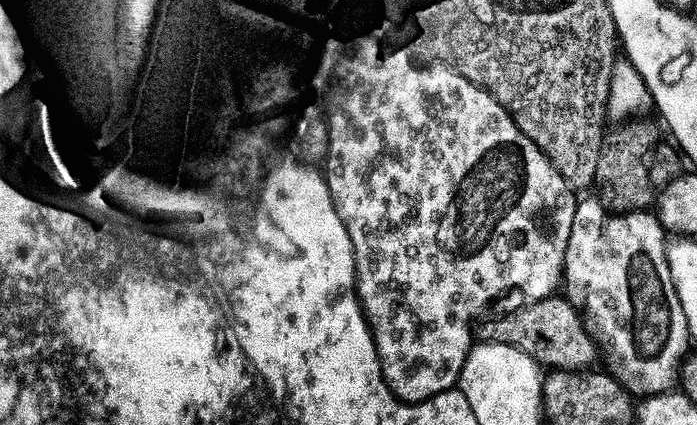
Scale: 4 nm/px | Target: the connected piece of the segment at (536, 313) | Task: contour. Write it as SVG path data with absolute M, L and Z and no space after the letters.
M553 294L545 300L534 300L523 306L525 308L516 308L490 321L484 328L483 339L493 344L514 346L548 370L579 372L595 365L592 363L596 360L597 341L585 317L563 295Z

